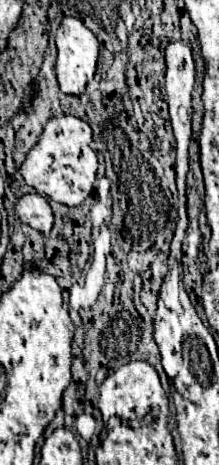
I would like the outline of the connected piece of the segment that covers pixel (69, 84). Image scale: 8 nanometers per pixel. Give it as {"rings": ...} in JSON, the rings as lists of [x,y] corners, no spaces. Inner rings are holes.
{"rings":[[[65,17],[57,33],[57,81],[63,93],[79,95],[85,85],[93,79],[97,57],[99,57],[99,41],[85,27],[85,23],[77,17]]]}

